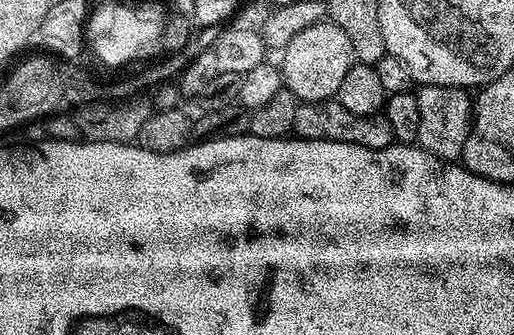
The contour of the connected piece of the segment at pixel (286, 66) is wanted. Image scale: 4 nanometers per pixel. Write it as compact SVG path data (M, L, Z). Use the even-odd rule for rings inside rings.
M321 21L302 29L296 37L291 38L290 45L284 47L279 59L283 86L296 94L297 100L306 103L321 103L323 99L336 96L338 85L342 85L354 62L346 33L342 33L342 29L331 21Z

